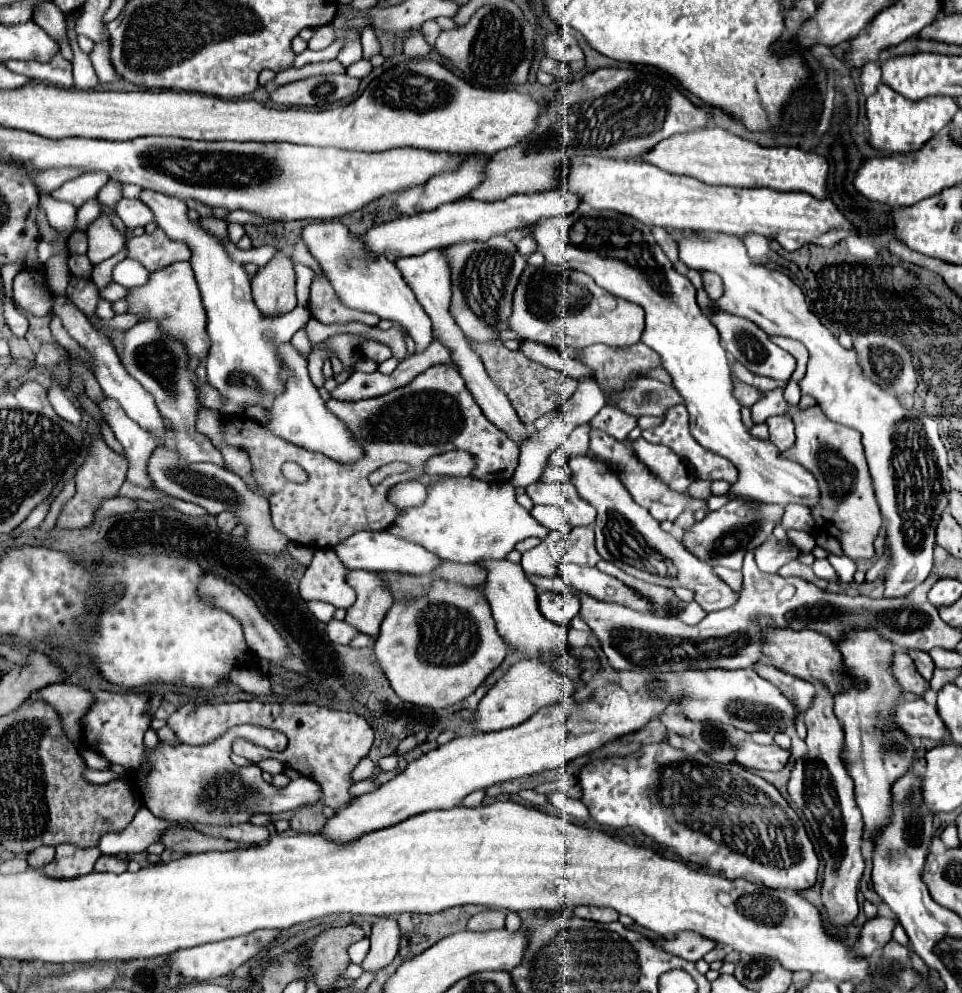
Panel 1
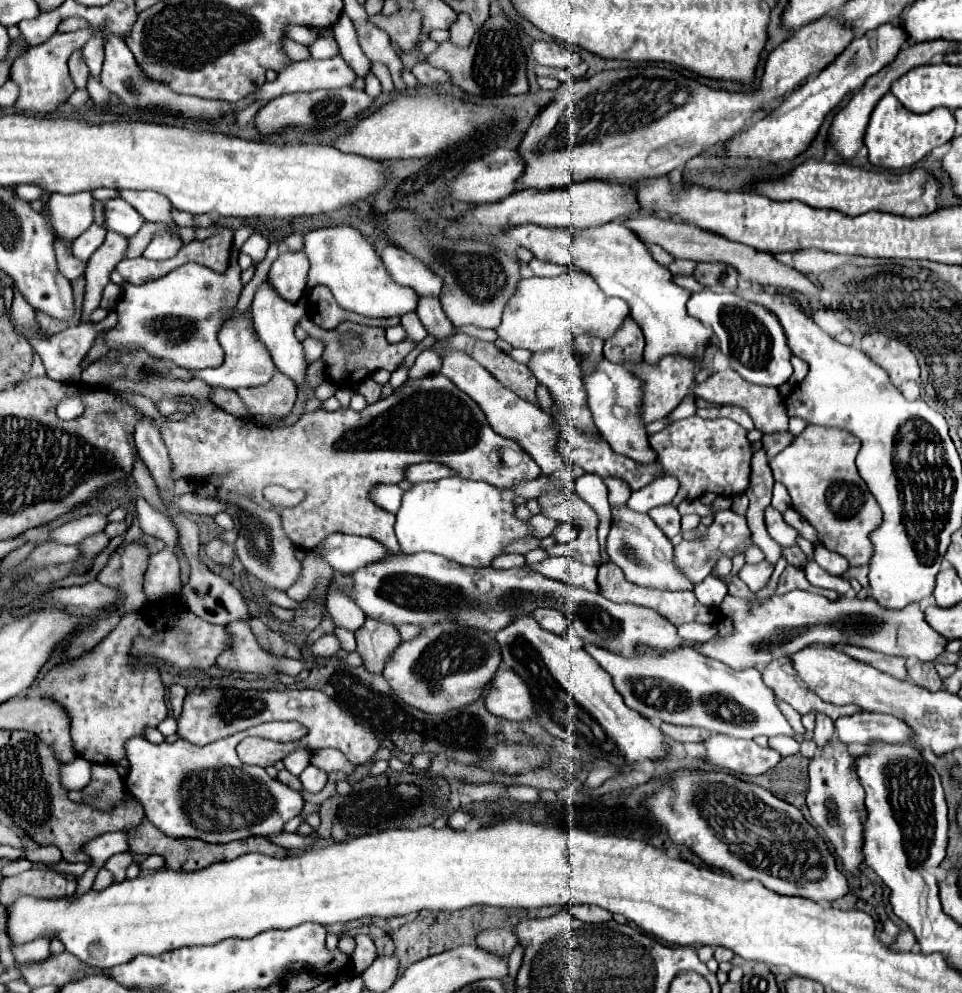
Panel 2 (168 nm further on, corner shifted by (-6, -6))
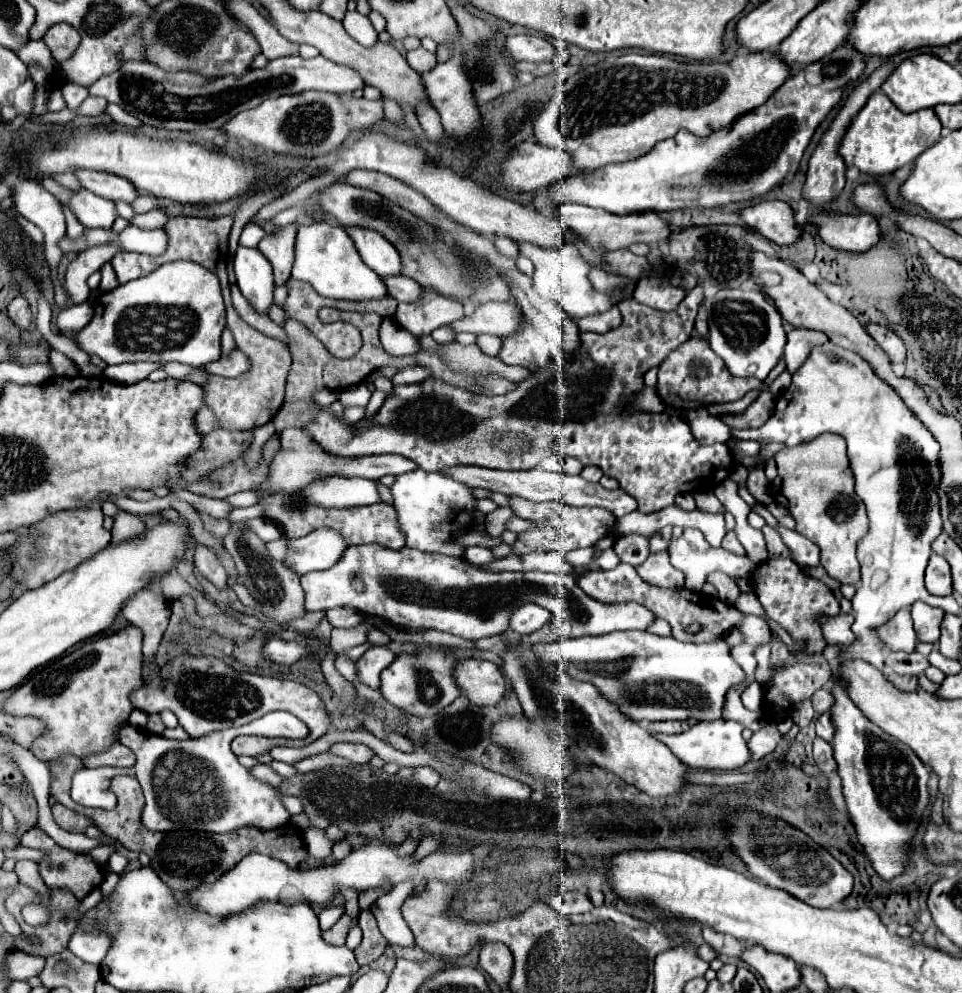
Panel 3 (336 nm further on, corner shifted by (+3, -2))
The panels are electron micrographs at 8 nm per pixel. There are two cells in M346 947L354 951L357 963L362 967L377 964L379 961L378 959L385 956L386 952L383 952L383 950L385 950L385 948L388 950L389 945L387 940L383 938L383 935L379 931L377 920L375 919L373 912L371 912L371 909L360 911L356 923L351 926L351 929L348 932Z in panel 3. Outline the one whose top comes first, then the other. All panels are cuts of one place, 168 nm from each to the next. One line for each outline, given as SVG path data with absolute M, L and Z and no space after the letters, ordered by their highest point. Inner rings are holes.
M371 909L362 910L356 919L356 923L361 927L363 933L361 944L354 951L357 963L362 967L377 964L378 959L385 956L386 952L383 950L385 948L388 950L389 945L379 931L375 915Z
M357 923L351 926L346 939L346 947L355 951L355 948L359 947L363 939L363 933L361 927Z

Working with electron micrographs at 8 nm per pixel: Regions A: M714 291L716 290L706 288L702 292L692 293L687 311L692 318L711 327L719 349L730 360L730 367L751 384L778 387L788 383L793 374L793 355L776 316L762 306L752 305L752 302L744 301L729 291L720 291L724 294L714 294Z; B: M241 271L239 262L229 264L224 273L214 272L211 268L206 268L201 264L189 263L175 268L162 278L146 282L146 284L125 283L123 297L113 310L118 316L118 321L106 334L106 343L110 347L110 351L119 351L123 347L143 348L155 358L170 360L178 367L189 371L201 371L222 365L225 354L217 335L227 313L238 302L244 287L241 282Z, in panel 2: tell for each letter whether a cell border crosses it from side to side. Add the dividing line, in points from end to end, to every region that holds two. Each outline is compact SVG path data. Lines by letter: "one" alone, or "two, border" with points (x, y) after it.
A: one
B: one

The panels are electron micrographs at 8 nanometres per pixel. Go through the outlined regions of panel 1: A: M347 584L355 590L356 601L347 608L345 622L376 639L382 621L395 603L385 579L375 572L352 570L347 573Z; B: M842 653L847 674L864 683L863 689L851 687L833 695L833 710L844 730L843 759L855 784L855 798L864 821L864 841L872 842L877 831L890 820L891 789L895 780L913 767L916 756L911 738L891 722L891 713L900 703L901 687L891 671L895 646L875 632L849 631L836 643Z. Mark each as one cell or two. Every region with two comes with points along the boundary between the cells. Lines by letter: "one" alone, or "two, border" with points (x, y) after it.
A: one
B: one

